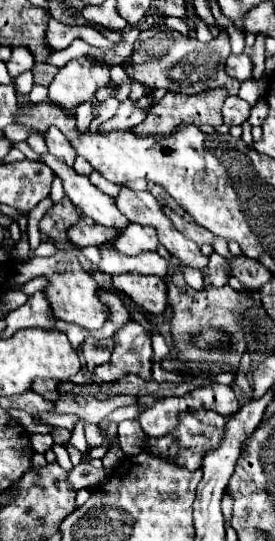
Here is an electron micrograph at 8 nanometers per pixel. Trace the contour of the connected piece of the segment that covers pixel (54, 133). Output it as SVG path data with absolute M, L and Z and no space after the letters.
M50 127L46 131L44 139L46 139L46 145L48 145L48 153L52 153L58 159L64 159L66 165L74 163L76 151L72 149L72 145L68 143L68 139L62 135L62 131L58 127Z

